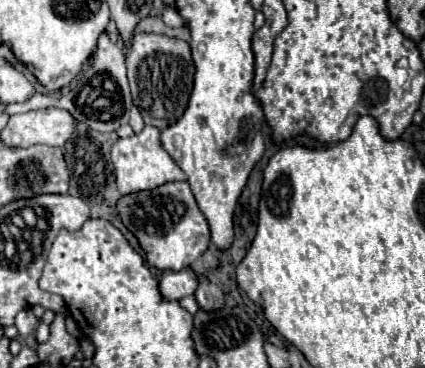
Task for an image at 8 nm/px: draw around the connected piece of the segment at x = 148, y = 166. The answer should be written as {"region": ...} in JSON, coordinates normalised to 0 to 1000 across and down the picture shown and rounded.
{"region":[[[344,340],[329,361],[315,361],[311,372],[278,378],[264,399],[264,438],[268,438],[273,503],[278,503],[278,519],[287,530],[348,519],[348,514],[367,514],[367,508],[400,497],[400,492],[433,492],[438,486],[438,470],[381,405],[376,356],[358,340]]]}

